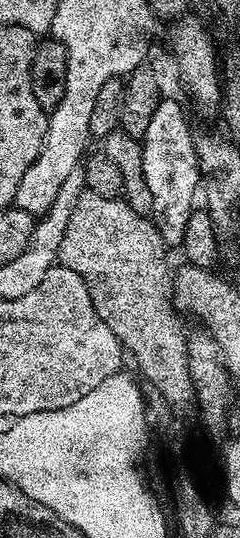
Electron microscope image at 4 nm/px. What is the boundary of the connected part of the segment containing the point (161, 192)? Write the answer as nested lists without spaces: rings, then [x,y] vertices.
[[[162,99],[158,103],[158,111],[154,111],[150,127],[146,127],[142,144],[142,169],[146,175],[146,187],[150,187],[152,196],[150,216],[155,221],[165,246],[183,246],[186,223],[197,204],[196,195],[198,199],[202,176],[198,155],[195,153],[194,129],[188,126],[188,117],[178,102]]]

